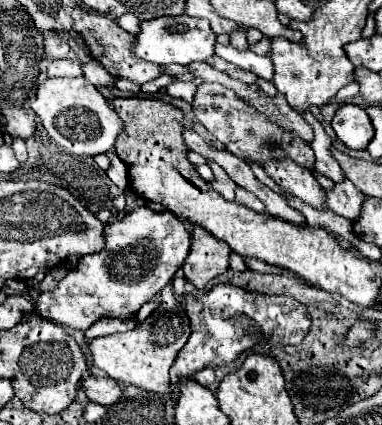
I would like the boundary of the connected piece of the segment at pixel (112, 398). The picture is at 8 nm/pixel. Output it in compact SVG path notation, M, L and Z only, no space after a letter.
M86 376L80 382L82 390L86 392L86 396L90 398L90 402L94 404L102 404L102 406L112 406L118 404L122 398L122 388L116 380L104 376Z

